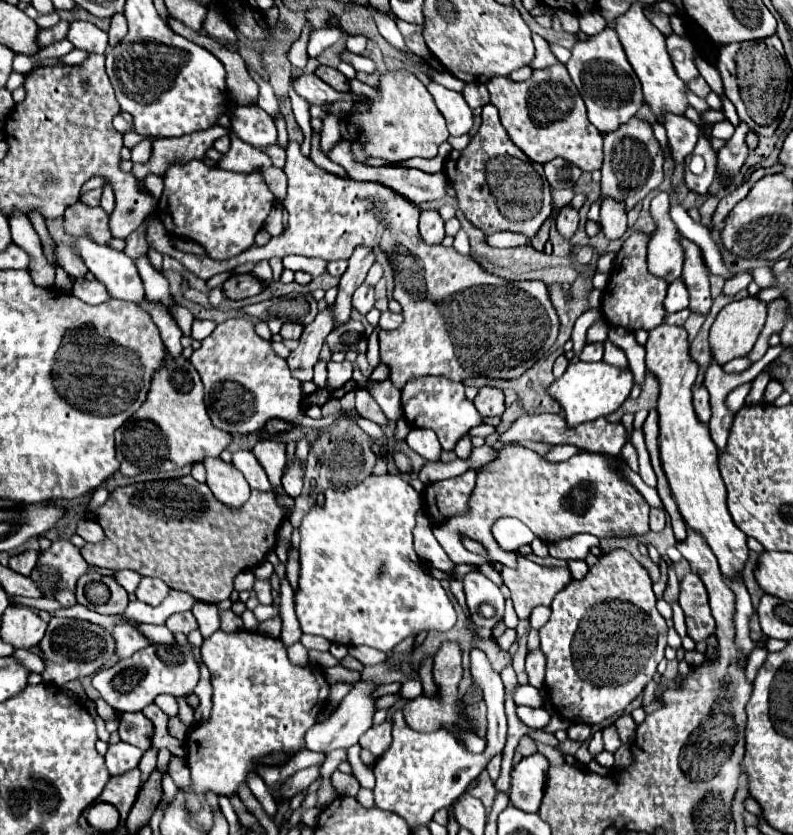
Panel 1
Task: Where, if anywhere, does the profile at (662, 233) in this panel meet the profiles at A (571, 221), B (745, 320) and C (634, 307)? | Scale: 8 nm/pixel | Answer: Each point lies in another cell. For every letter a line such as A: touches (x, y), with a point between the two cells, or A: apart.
A: apart
B: apart
C: touches (647, 266)

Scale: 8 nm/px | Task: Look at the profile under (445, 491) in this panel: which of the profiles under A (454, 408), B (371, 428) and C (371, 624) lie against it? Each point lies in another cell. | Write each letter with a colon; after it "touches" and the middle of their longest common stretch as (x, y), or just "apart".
A: apart
B: apart
C: touches (421, 502)

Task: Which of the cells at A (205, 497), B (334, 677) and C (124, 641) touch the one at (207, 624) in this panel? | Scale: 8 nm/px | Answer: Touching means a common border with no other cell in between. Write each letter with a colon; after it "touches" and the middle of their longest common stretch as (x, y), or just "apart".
A: touches (206, 602)
B: apart
C: apart

